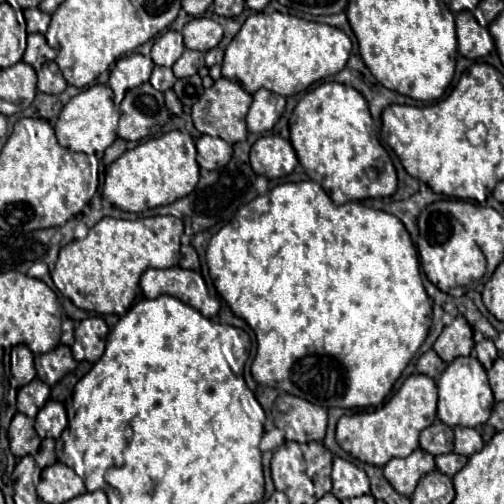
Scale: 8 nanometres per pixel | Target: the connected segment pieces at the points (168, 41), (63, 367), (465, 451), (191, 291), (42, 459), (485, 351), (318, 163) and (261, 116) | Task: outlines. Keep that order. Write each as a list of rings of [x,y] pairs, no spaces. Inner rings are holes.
[[[164,31],[152,45],[152,61],[162,67],[172,67],[184,53],[182,35],[178,31]]]
[[[58,345],[54,351],[44,353],[38,357],[36,363],[36,371],[38,371],[38,379],[42,379],[48,385],[54,385],[56,381],[60,381],[64,375],[72,373],[76,369],[76,361],[72,357],[72,351],[68,345]]]
[[[454,427],[454,451],[458,455],[470,457],[472,453],[478,453],[484,447],[482,437],[476,429],[470,427]]]
[[[170,267],[170,269],[146,269],[140,279],[140,289],[146,297],[158,297],[160,293],[168,293],[172,297],[180,297],[180,301],[188,301],[194,309],[202,309],[204,317],[218,314],[220,303],[217,295],[208,290],[206,282],[198,271]]]
[[[44,439],[40,445],[40,451],[34,455],[34,459],[41,469],[48,467],[48,465],[54,465],[56,463],[55,440]]]
[[[484,339],[484,341],[476,343],[476,357],[484,365],[484,369],[490,369],[494,359],[498,357],[498,349],[494,347],[494,343],[490,339]]]
[[[322,83],[308,91],[290,117],[290,143],[308,177],[330,195],[336,205],[370,197],[388,197],[396,191],[396,169],[382,147],[366,99],[342,83]]]
[[[258,89],[254,93],[254,103],[250,105],[250,111],[246,115],[248,131],[250,133],[262,133],[276,125],[284,111],[286,99],[282,95],[276,95],[268,89]]]

